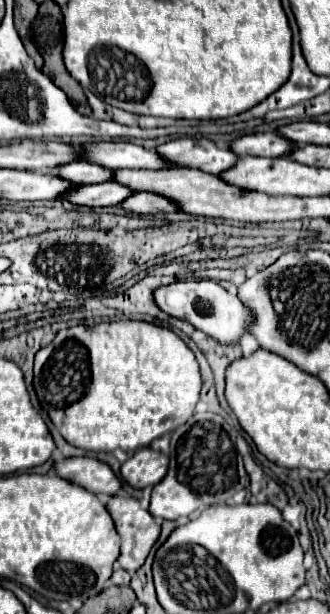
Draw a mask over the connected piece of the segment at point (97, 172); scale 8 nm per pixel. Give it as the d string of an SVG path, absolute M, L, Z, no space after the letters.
M86 161L80 163L66 163L66 167L56 167L54 169L62 179L72 179L72 183L86 185L86 183L98 183L98 181L110 181L112 171L102 169L100 165L92 165Z

